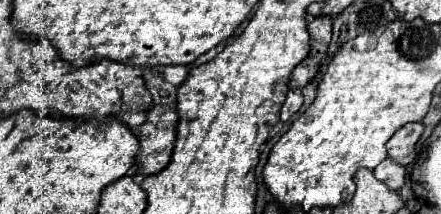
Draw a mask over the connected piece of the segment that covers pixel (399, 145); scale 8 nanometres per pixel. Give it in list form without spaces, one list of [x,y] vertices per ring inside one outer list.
[[[406,123],[388,141],[388,157],[400,165],[408,165],[416,157],[416,143],[424,131],[422,123]]]

